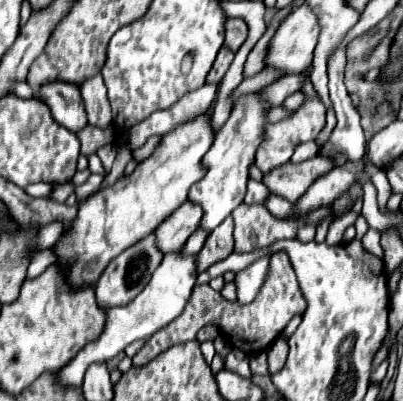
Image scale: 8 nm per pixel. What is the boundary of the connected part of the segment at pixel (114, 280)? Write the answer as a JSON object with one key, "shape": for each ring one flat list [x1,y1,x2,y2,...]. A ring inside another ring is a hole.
{"shape":[[154,234,142,238,132,248,126,248,126,252,122,252,120,256,116,256,106,266,106,270,102,272,100,280,96,282,96,300,98,300,98,304,102,308,112,308,112,306,128,304,138,292,142,292,142,288,146,286,146,280,150,280,152,272,158,268,158,264,162,262,162,258,164,258,164,254,156,246,156,236]]}

